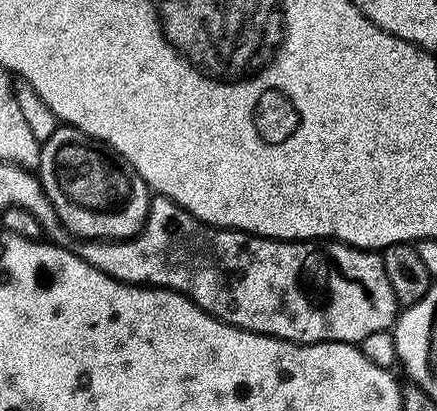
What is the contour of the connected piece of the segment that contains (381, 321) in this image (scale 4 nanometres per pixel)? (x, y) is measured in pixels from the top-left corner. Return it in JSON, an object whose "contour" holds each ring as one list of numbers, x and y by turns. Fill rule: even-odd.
{"contour":[[155,196,150,199,147,208,147,219,134,238,118,240,79,240,73,246,75,255,85,264,97,268,105,276,118,282,128,282,130,286,157,286,160,290,175,290,185,295,195,306,200,306,206,314,212,314,230,326,242,330,251,330,255,334,268,334,271,338,284,338,286,342,310,344,313,342,350,342,359,344,363,338,374,333,390,331,397,317,397,303,393,296,393,288,389,288,389,276,385,276,382,257,374,250,359,250,356,246,348,246,345,242,334,240,280,240,277,238,256,238,243,230,220,228,204,225,194,218,184,206,178,206,171,198]]}

